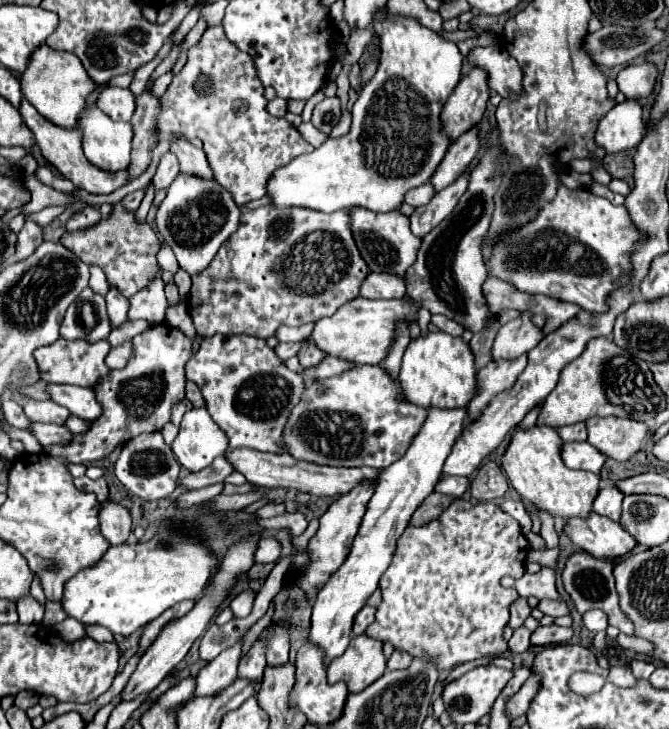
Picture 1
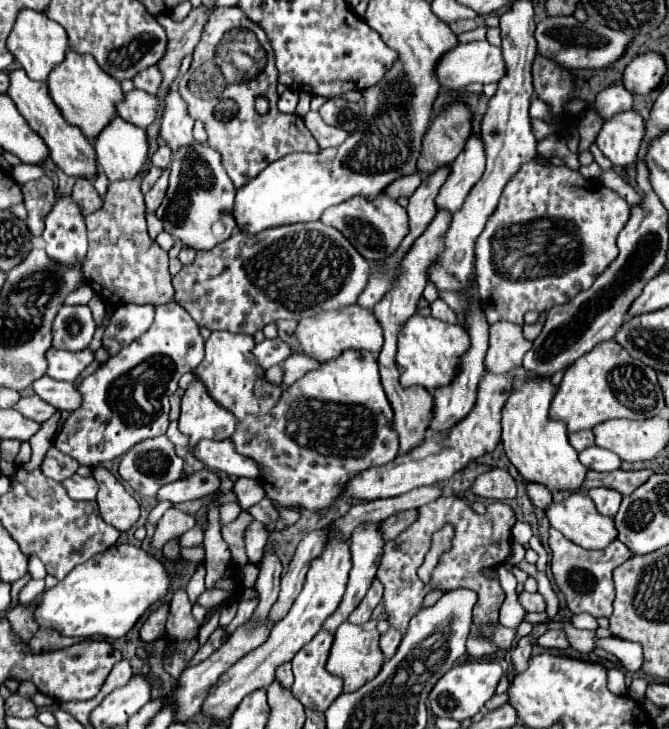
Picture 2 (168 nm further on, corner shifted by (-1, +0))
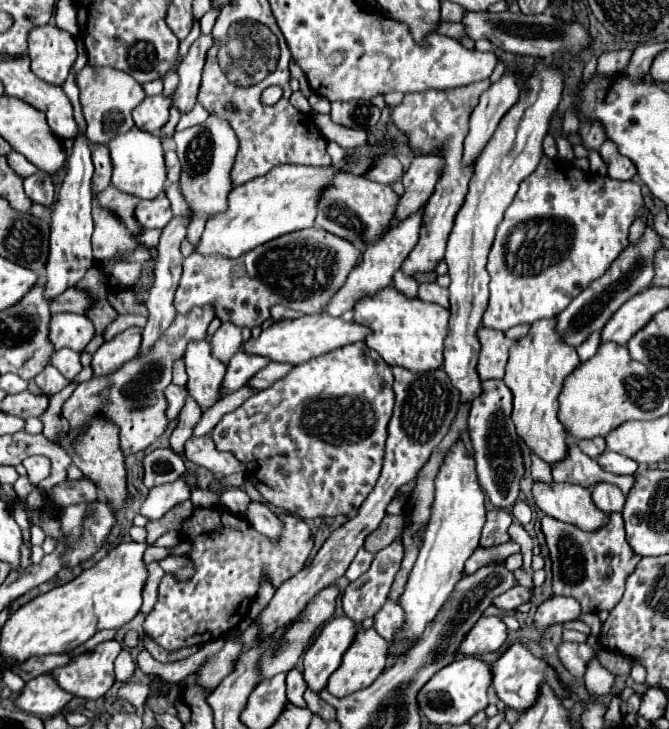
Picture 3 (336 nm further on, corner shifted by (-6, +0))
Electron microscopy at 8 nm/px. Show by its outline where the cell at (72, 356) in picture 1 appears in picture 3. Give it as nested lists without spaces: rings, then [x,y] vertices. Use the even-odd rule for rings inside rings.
[[[61,348],[57,352],[51,354],[51,364],[55,368],[59,368],[59,372],[63,372],[63,376],[67,380],[73,380],[79,372],[81,372],[81,362],[79,362],[79,354],[71,352],[69,348]]]

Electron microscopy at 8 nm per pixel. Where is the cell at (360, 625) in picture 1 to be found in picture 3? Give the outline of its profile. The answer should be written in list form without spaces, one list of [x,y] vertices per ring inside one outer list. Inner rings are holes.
[[[401,538],[393,540],[389,546],[379,550],[373,558],[371,568],[351,582],[343,592],[343,610],[351,620],[363,622],[365,618],[373,618],[379,604],[387,600],[395,574],[401,568],[403,560],[403,544]]]

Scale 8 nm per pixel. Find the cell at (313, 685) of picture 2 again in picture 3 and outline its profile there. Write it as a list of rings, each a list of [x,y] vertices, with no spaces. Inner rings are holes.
[[[347,616],[331,618],[321,626],[303,654],[303,676],[313,692],[325,688],[329,676],[339,668],[345,650],[353,644],[357,634],[357,622]]]

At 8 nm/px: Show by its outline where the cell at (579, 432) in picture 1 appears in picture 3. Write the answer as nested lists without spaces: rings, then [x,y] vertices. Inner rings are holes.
[[[595,438],[595,440],[579,440],[577,446],[579,446],[589,458],[595,458],[595,460],[607,450],[603,438]]]

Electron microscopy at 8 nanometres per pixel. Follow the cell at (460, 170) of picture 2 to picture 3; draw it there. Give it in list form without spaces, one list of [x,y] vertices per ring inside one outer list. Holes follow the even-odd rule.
[[[507,68],[505,74],[481,94],[477,108],[471,114],[469,120],[471,128],[465,138],[465,160],[463,160],[465,164],[473,162],[477,154],[485,148],[499,120],[517,102],[517,98],[519,98],[517,76],[511,68]]]

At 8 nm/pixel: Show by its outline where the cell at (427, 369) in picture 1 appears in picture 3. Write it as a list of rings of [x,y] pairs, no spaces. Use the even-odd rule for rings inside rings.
[[[387,286],[371,296],[359,298],[353,306],[353,320],[371,330],[371,334],[365,336],[365,344],[391,366],[425,372],[443,364],[443,340],[447,336],[449,310],[439,304],[407,298],[397,288]]]

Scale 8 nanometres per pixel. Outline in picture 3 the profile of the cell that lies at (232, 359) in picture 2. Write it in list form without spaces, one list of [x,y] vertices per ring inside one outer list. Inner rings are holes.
[[[223,322],[221,328],[215,332],[215,336],[211,338],[213,354],[227,364],[231,360],[231,356],[235,352],[239,352],[243,340],[249,340],[249,338],[251,338],[249,328],[241,328],[233,322]]]

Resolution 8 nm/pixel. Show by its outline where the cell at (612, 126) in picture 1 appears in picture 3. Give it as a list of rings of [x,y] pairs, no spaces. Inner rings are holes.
[[[603,144],[603,148],[599,150],[603,162],[607,164],[607,176],[613,180],[631,180],[637,172],[635,166],[631,164],[631,160],[623,160],[623,156],[619,156],[619,152],[615,152],[613,144]]]

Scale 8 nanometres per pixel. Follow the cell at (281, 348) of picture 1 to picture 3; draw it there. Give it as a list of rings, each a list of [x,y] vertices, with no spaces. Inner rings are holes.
[[[237,352],[227,364],[227,374],[221,384],[221,396],[227,396],[227,394],[239,390],[265,364],[267,364],[267,360],[263,360],[261,356],[247,356],[245,352]]]

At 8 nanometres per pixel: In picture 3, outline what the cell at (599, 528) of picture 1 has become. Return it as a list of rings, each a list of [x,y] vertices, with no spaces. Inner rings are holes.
[[[533,482],[533,498],[547,516],[579,524],[587,532],[607,524],[607,514],[593,504],[589,488],[581,484]]]

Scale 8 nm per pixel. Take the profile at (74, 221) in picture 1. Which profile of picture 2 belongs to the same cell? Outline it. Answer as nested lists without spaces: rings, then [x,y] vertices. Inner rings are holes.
[[[78,180],[74,184],[74,192],[72,192],[74,202],[80,206],[82,216],[88,216],[90,212],[96,212],[98,206],[102,206],[102,198],[98,196],[98,192],[94,190],[92,182],[88,180]]]

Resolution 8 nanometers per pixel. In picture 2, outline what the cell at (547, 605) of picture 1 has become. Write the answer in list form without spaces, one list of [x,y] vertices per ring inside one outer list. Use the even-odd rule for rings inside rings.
[[[522,592],[520,594],[520,604],[524,606],[526,612],[546,612],[546,602],[540,594],[528,594],[528,592]]]

